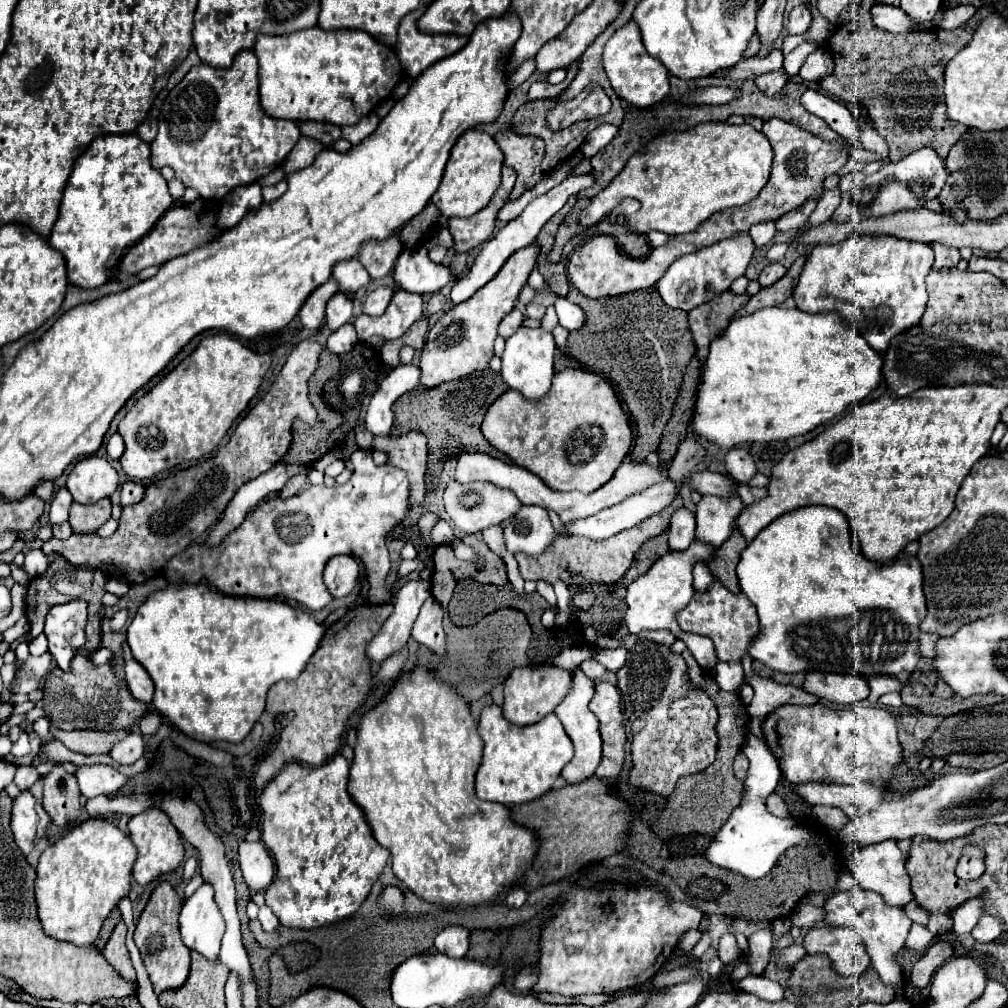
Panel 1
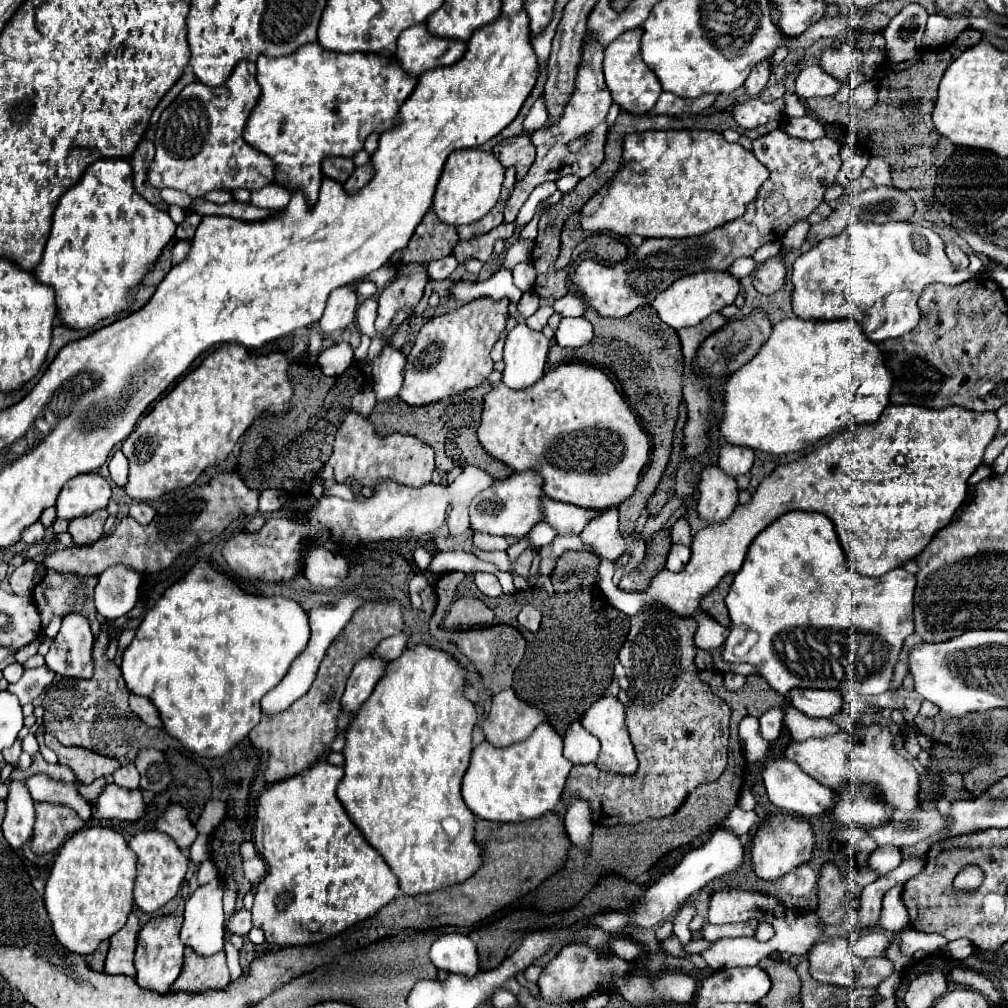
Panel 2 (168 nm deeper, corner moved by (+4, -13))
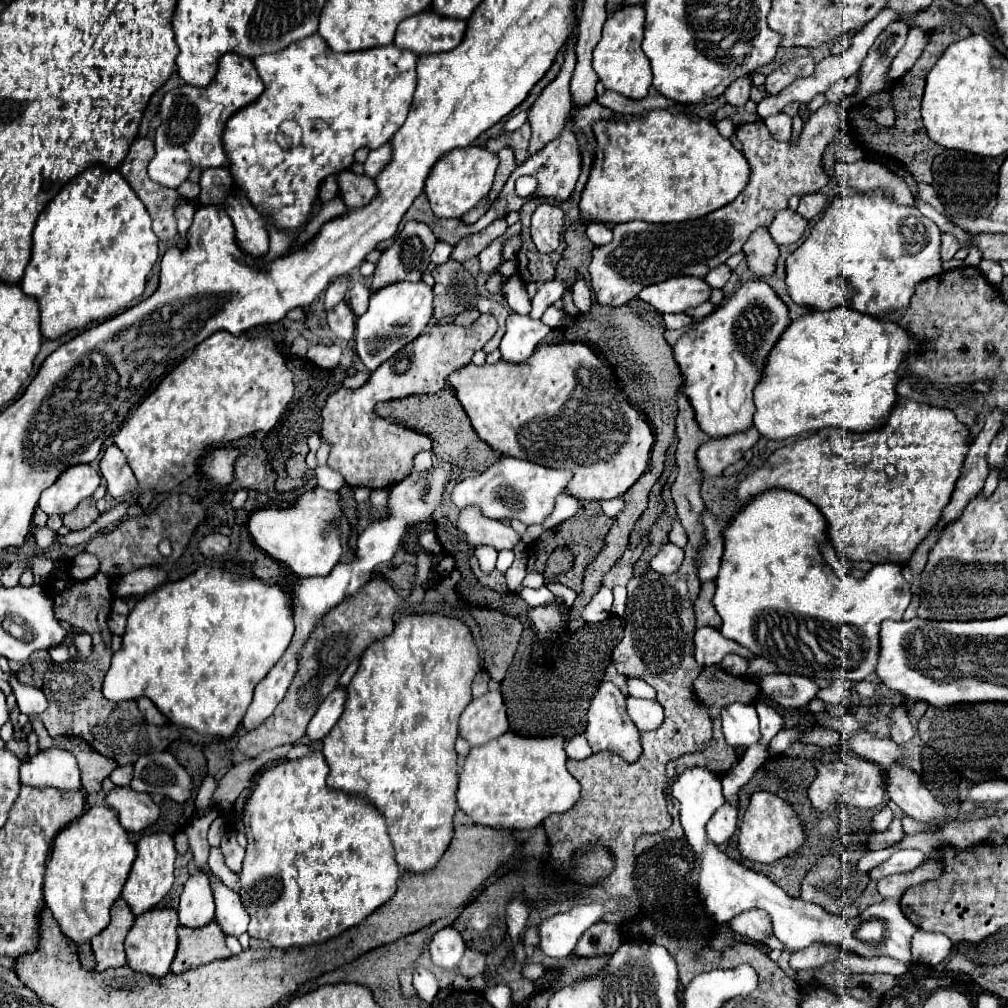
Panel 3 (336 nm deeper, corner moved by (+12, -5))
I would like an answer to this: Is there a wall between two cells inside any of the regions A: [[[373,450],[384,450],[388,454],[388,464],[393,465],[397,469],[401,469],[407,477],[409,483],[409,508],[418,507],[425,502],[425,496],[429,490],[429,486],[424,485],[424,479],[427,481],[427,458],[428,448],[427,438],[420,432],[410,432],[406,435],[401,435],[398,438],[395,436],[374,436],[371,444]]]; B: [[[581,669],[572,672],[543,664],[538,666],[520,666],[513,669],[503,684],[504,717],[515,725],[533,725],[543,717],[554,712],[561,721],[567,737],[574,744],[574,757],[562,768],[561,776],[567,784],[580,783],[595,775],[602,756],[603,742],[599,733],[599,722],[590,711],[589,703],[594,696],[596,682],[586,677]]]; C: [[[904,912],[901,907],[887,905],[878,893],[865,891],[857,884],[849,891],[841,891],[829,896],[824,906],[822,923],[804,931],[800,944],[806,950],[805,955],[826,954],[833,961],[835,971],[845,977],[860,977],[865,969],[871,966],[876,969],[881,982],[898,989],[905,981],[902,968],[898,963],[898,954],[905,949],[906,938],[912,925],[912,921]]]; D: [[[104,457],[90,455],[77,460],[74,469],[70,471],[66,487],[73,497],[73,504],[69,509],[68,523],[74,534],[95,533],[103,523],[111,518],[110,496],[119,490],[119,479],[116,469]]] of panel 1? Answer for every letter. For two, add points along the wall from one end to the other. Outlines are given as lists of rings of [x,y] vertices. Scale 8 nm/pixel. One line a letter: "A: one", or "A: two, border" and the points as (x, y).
A: one
B: two, border (571, 672), (571, 688), (555, 707), (554, 711)
C: two, border (822, 923), (850, 928), (863, 942), (871, 965)
D: two, border (109, 498), (102, 497), (95, 502), (86, 504), (73, 502)

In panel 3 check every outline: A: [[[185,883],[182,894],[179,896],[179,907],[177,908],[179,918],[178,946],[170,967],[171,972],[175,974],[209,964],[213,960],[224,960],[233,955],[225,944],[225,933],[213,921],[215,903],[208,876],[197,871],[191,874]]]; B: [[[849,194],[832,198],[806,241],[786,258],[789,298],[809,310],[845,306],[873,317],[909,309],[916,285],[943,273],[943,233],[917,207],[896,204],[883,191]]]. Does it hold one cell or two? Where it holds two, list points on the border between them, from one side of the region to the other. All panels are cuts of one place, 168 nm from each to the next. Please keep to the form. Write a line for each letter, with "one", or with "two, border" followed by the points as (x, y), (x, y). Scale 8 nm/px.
A: two, border (213, 921), (199, 928), (179, 927)
B: one

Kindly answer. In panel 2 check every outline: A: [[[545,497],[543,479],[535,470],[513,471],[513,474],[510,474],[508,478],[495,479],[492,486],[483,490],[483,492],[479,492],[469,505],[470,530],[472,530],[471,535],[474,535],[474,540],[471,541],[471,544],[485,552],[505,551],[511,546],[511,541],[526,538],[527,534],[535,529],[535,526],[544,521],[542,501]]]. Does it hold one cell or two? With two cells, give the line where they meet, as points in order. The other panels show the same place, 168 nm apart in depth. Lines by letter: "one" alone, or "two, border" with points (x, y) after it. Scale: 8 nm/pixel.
A: two, border (472, 531), (476, 530), (503, 535), (510, 541)

